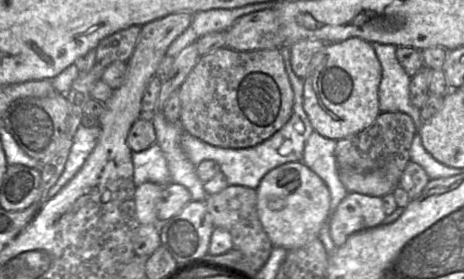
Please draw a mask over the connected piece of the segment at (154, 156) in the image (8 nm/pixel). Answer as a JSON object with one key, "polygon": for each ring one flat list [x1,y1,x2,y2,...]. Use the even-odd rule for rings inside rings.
{"polygon":[[158,143,141,152,132,152,135,186,152,182,162,187,172,182,166,158]]}

